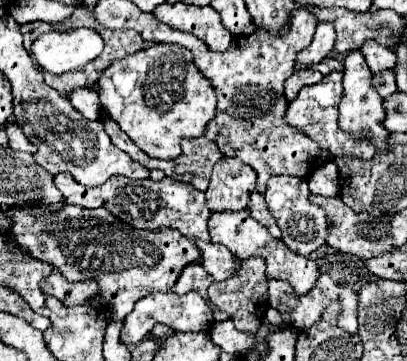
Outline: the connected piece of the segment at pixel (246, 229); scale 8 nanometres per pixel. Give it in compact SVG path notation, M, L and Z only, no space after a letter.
M244 208L244 210L238 210L238 212L224 210L224 212L212 214L210 220L208 220L208 232L210 232L212 242L214 244L222 244L228 250L236 252L236 256L240 256L240 260L246 260L246 258L252 258L252 256L262 258L266 262L266 276L274 278L274 280L286 280L286 282L290 282L298 296L302 296L308 290L312 290L314 280L318 280L318 274L320 274L318 268L316 268L316 264L312 260L308 260L308 258L298 256L296 252L292 252L288 246L284 246L282 240L272 238L268 234L268 230L264 226L260 226L248 212L250 210Z

